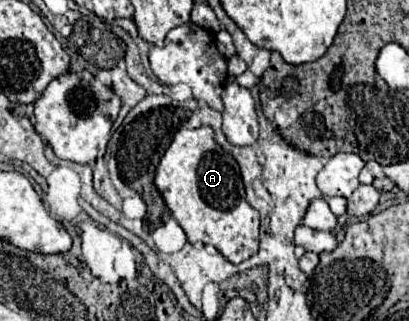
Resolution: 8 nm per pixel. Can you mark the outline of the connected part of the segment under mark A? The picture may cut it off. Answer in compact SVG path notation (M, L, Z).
M210 126L178 130L174 142L160 160L154 184L174 220L184 228L190 244L212 244L232 264L240 264L258 252L260 214L246 200L238 164L216 144Z

